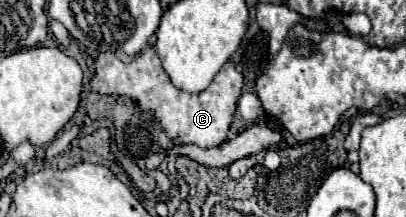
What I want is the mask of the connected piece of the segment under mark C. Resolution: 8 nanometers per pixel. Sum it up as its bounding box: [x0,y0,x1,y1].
[90,47,242,149]

